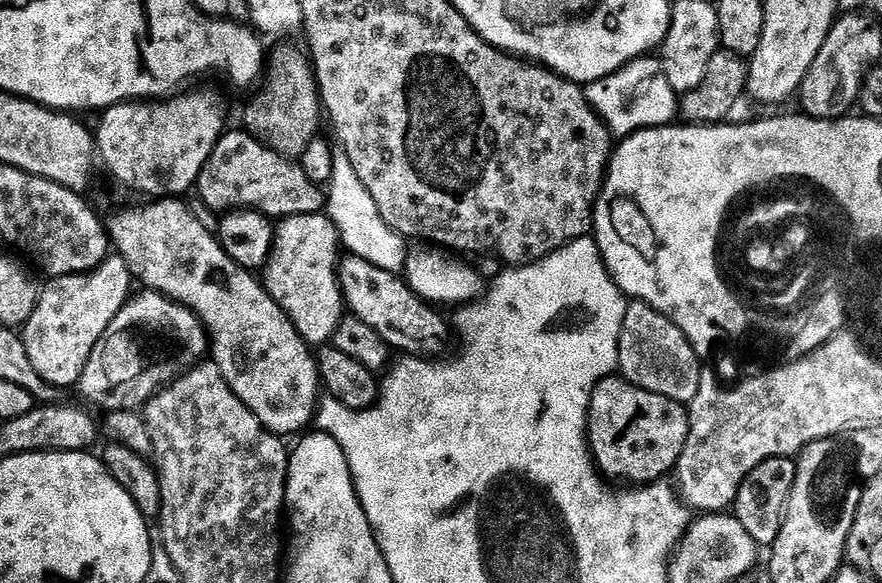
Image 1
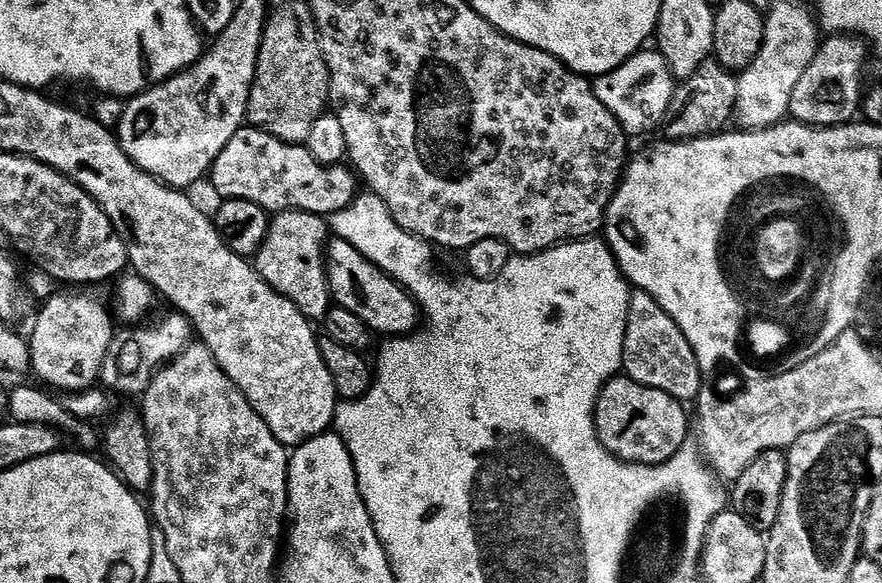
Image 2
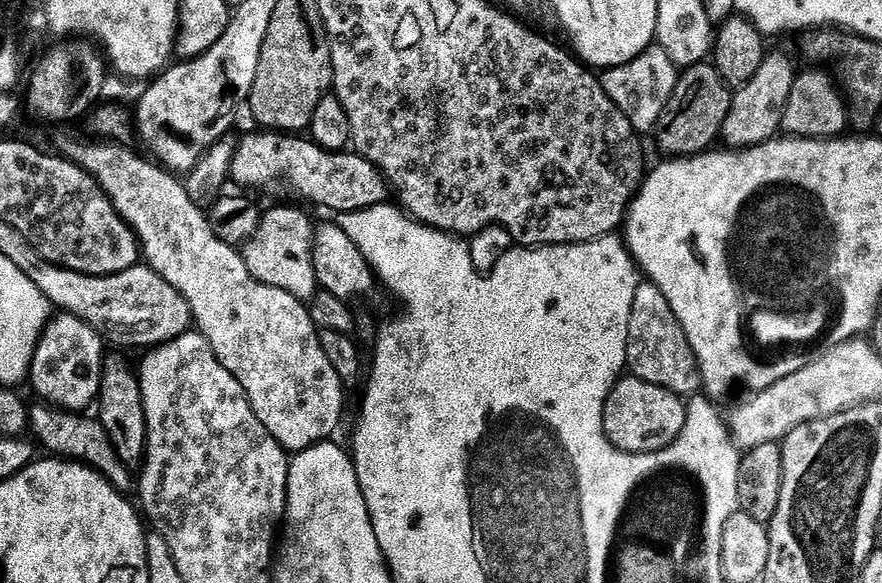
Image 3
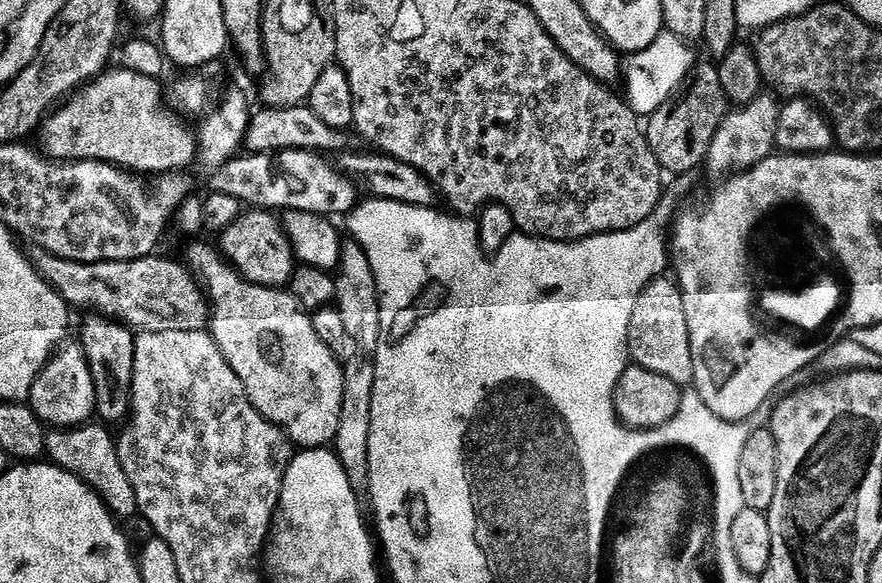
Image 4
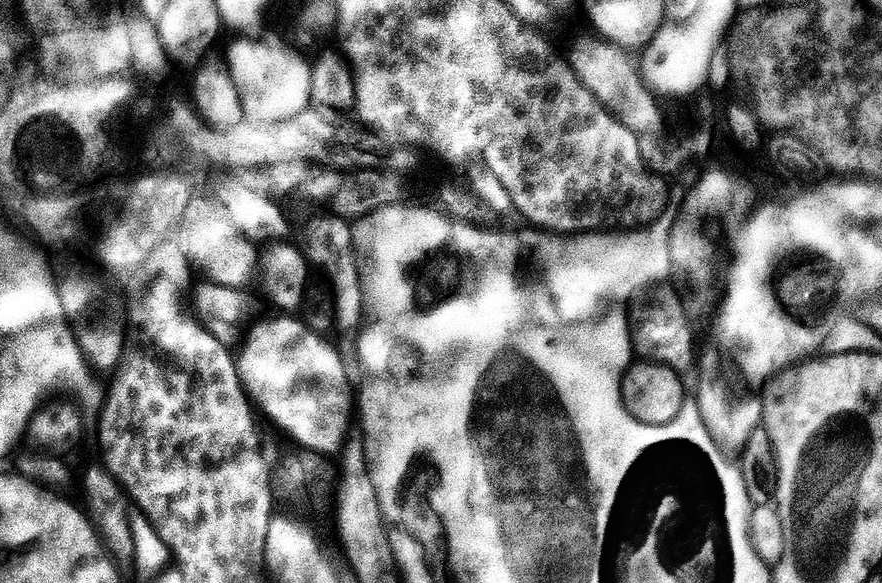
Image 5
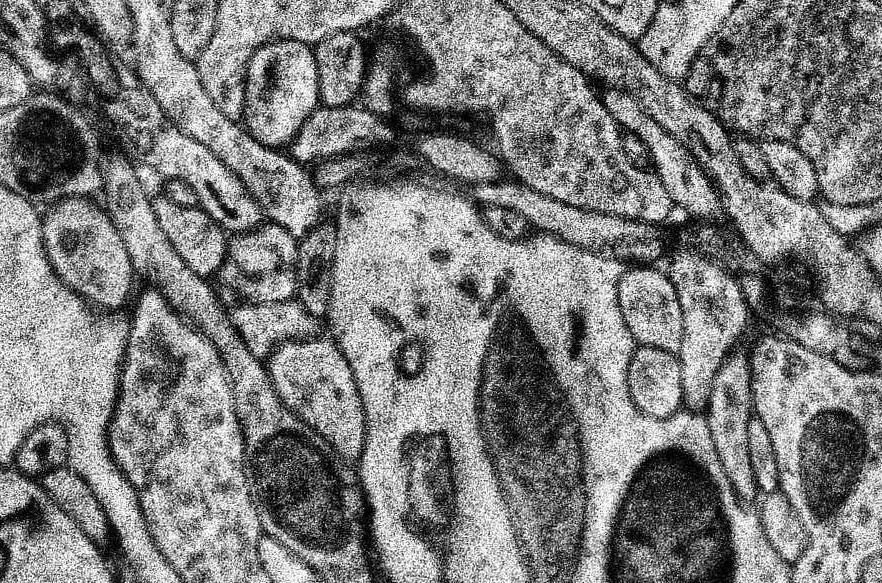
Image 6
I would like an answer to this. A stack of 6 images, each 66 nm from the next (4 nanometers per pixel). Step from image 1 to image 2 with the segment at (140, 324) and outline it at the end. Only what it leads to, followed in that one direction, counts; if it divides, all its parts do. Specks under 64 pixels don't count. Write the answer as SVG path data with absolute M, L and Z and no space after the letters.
M170 312L170 315L158 322L147 324L126 328L121 335L120 333L117 335L118 361L115 355L110 354L101 368L100 380L105 389L114 390L120 394L141 395L148 388L156 370L184 352L194 336L194 329L183 313Z

